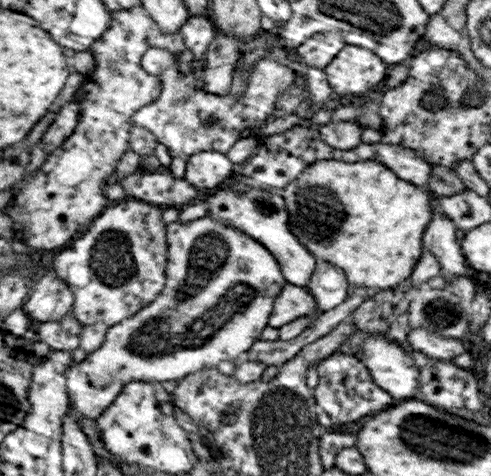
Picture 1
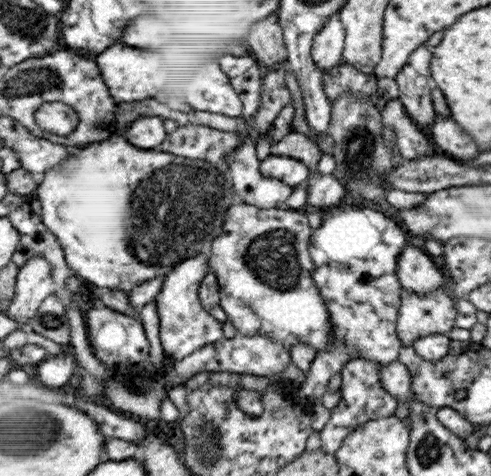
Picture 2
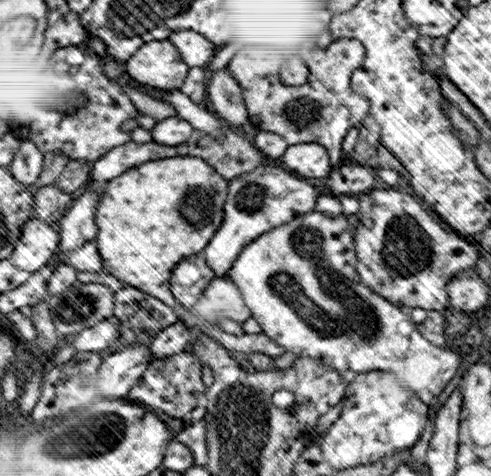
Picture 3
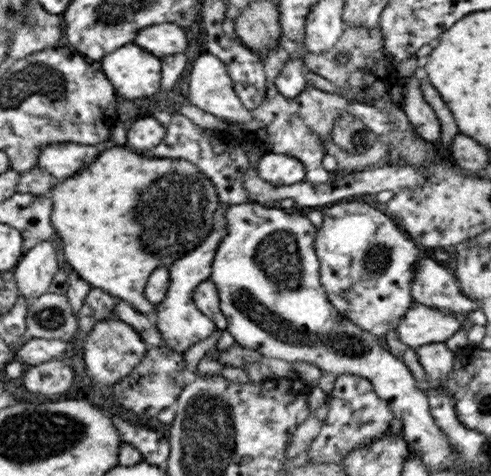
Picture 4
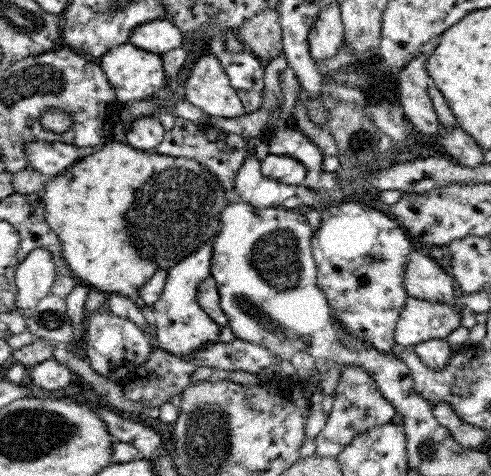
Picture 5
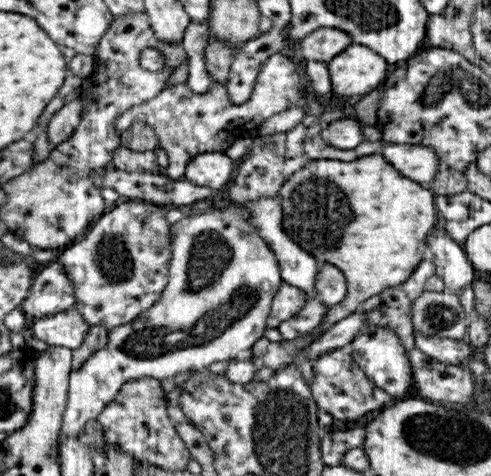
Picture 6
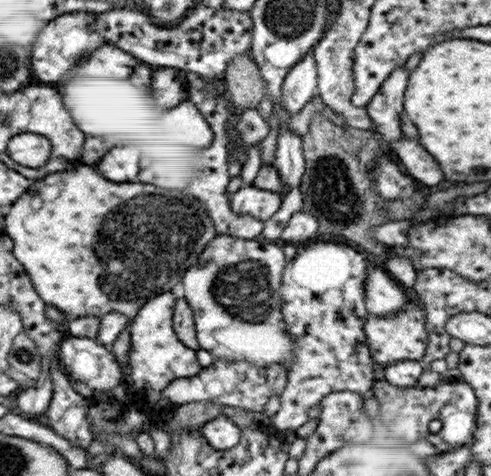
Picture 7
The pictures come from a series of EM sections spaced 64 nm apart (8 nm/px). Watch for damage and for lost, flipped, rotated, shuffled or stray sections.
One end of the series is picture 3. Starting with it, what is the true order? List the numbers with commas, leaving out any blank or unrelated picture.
3, 1, 6, 4, 5, 2, 7

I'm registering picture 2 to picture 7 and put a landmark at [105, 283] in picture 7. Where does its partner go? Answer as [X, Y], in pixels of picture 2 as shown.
[132, 250]

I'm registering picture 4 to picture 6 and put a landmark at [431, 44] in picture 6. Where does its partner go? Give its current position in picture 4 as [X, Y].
[59, 44]

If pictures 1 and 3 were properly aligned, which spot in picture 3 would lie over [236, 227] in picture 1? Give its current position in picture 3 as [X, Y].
[279, 219]

